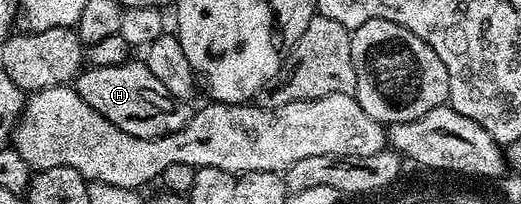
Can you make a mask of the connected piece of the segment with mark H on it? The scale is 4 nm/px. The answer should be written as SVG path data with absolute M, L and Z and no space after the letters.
M129 60L113 66L88 66L74 79L74 88L94 112L106 116L110 124L139 138L161 138L186 128L194 110L185 99L170 96L143 60Z

